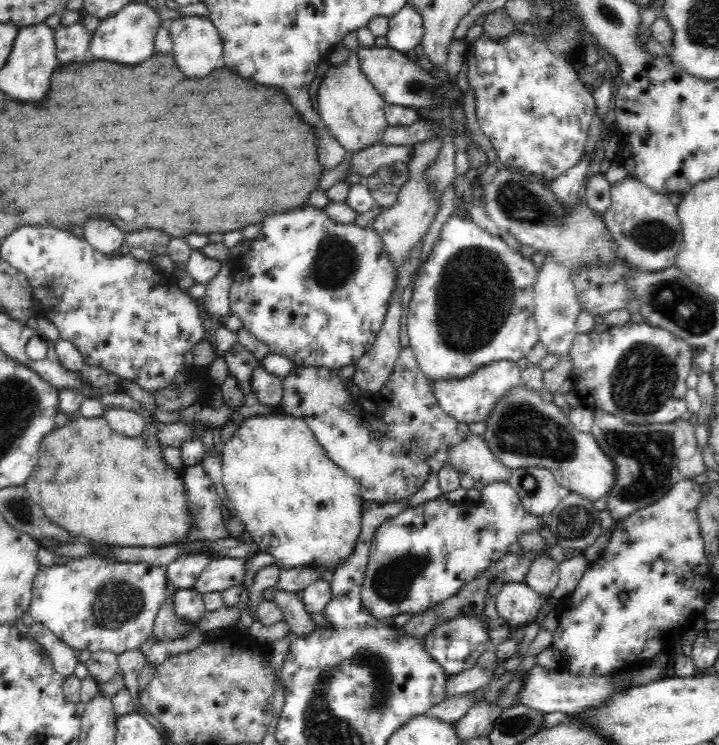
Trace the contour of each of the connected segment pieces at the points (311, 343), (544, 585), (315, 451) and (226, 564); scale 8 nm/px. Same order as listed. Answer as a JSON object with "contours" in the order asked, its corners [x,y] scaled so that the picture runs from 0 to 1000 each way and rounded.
{"contours":[[[[431,277],[371,290],[363,302],[362,313],[355,321],[350,321],[348,336],[337,344],[324,345],[321,349],[324,377],[318,392],[320,416],[324,421],[331,421],[335,438],[342,446],[348,446],[353,454],[367,459],[376,474],[398,478],[409,487],[409,491],[451,491],[470,497],[484,491],[484,489],[495,489],[498,482],[503,481],[503,477],[520,462],[526,443],[534,432],[542,392],[548,387],[549,358],[540,348],[540,342],[534,340],[534,329],[531,329],[529,315],[515,303],[499,306],[492,299],[465,299],[456,294],[456,289],[448,281],[437,281]]],[[[761,744],[747,746],[729,773],[729,783],[741,793],[748,793],[755,801],[762,800],[776,784],[776,757]]],[[[359,556],[339,561],[312,596],[306,617],[309,648],[320,675],[362,742],[381,746],[384,761],[448,758],[449,768],[456,761],[463,768],[470,756],[492,742],[502,714],[505,675],[498,647],[452,611],[426,565],[398,556]]],[[[320,748],[298,749],[270,779],[267,791],[280,799],[291,795],[309,795],[317,788],[334,785],[342,750]]]]}

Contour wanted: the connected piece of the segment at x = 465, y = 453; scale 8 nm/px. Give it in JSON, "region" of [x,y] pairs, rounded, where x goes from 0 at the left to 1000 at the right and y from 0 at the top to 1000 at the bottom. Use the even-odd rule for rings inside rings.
{"region":[[[668,584],[651,585],[636,597],[609,603],[601,612],[590,615],[590,619],[601,636],[627,620],[638,634],[651,634],[661,647],[672,652],[687,647],[708,650],[711,642],[712,631],[698,624]]]}

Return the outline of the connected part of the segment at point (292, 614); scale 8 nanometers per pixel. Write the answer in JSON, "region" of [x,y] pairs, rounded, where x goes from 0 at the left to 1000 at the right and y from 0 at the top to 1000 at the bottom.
{"region":[[[377,788],[364,792],[363,803],[364,808],[378,807],[387,813],[394,832],[402,838],[410,854],[428,854],[439,843],[439,836],[434,835],[412,796]]]}

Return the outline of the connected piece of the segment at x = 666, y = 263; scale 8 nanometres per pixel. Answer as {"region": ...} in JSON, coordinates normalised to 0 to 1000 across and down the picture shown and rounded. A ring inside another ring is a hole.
{"region":[[[871,236],[850,247],[848,266],[848,277],[839,287],[839,297],[858,325],[858,344],[900,368],[921,365],[939,357],[950,319],[940,275],[932,270],[929,262],[907,255],[880,236]]]}

